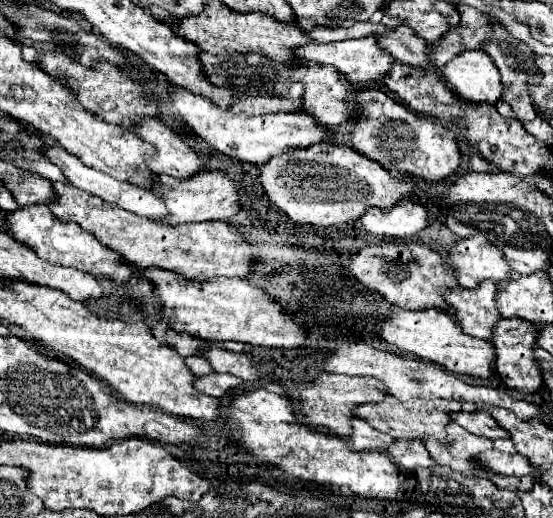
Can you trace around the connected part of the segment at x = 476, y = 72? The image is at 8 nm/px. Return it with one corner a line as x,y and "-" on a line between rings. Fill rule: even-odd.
483,50
463,52
445,64
443,74
447,82
453,84
455,90
471,102
485,102
495,106
499,100
503,100
501,76
493,60
489,60
489,54

